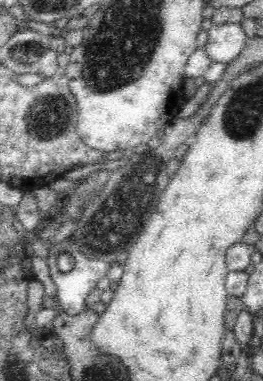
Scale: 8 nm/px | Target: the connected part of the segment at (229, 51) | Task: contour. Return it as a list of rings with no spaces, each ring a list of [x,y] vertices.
[[[213,23],[207,30],[206,54],[213,62],[226,64],[234,60],[246,44],[247,37],[240,23]]]

